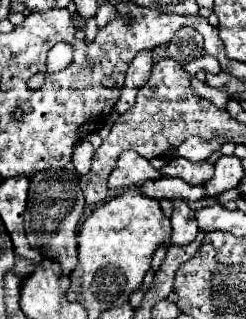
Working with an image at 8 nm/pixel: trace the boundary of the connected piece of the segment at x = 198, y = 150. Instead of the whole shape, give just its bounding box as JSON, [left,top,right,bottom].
[177,138,229,160]

